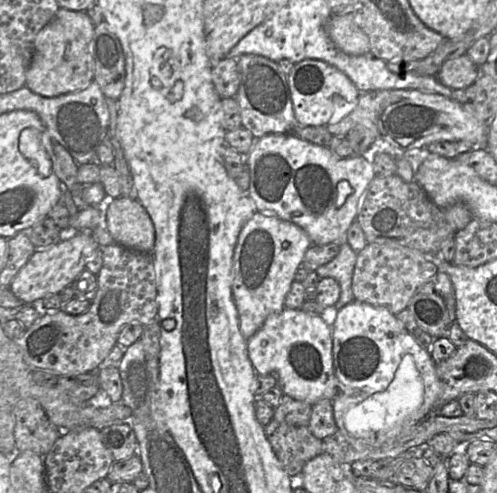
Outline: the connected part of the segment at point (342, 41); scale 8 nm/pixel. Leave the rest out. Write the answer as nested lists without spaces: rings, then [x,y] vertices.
[[[332,14],[328,22],[328,35],[345,54],[359,56],[370,52],[369,38],[354,22],[352,15]]]

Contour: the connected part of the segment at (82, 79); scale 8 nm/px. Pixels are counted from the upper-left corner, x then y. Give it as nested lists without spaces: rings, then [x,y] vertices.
[[[59,8],[53,19],[35,37],[25,86],[44,97],[84,89],[93,81],[92,39],[95,25],[85,11]]]

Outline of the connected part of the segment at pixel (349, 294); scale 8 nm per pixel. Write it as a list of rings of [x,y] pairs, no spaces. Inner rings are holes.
[[[346,242],[341,245],[335,258],[315,270],[321,279],[331,277],[339,283],[340,298],[335,304],[337,310],[354,301],[352,278],[357,257],[358,254]]]

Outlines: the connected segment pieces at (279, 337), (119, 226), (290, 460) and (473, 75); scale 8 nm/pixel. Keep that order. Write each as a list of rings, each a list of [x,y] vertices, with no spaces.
[[[284,308],[270,315],[262,327],[247,340],[247,352],[256,374],[273,376],[276,386],[285,395],[314,405],[322,399],[332,401],[339,393],[339,384],[333,368],[332,345],[332,328],[320,316],[309,315],[300,309]]]
[[[120,196],[109,199],[106,229],[115,243],[152,254],[155,228],[148,212],[135,198]]]
[[[272,419],[264,430],[276,457],[290,477],[301,473],[309,460],[322,453],[322,440],[316,438],[308,426],[290,426]]]
[[[464,54],[444,62],[436,78],[448,88],[461,89],[471,86],[479,76],[479,67]]]

